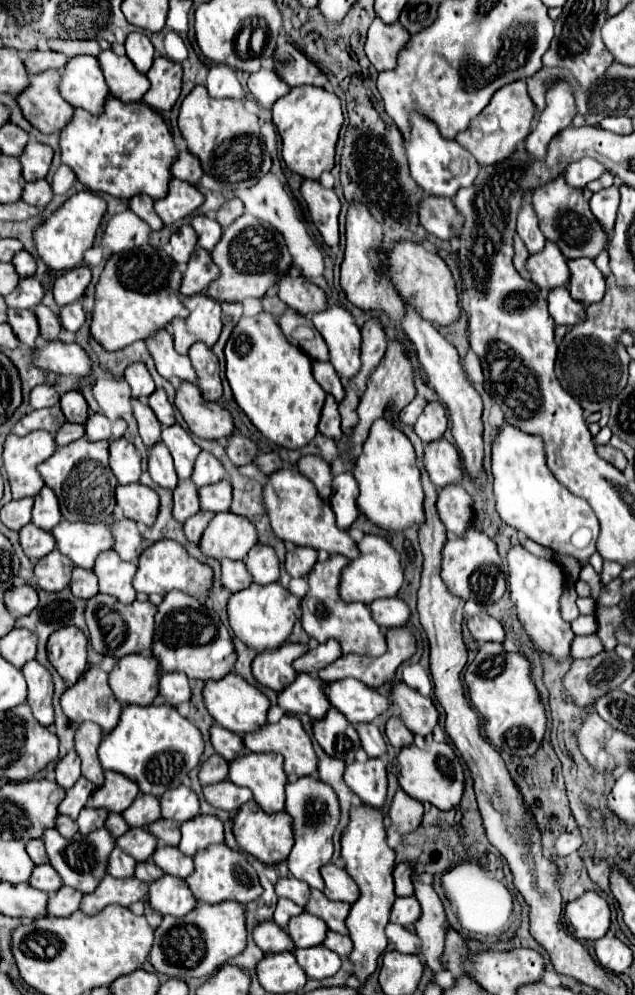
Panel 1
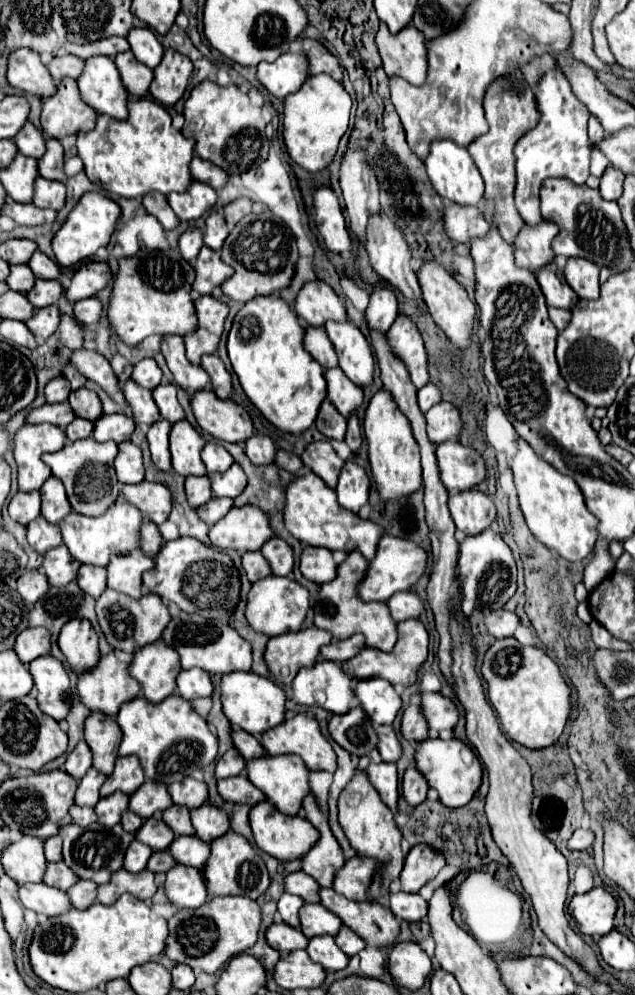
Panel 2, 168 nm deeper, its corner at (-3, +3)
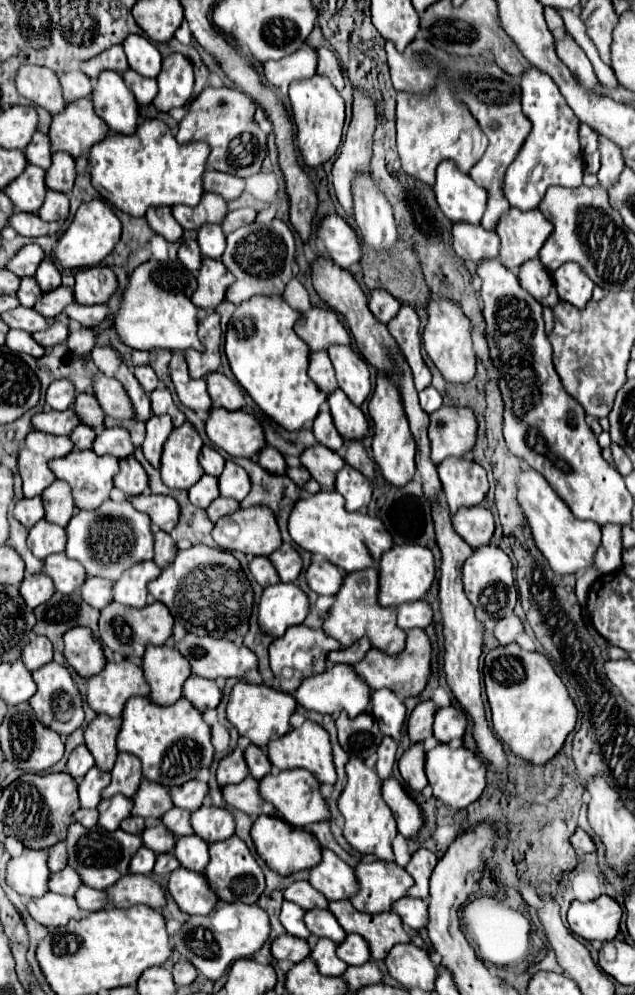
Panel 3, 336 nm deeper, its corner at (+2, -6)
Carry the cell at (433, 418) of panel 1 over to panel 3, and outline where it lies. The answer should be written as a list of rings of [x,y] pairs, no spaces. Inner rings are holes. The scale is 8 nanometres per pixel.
[[[440,407],[438,411],[430,415],[430,427],[428,427],[428,439],[432,445],[432,461],[438,465],[446,457],[464,457],[476,445],[476,433],[478,433],[478,421],[472,409]]]

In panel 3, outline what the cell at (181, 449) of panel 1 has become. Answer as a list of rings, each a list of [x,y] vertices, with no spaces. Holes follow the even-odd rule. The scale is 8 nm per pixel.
[[[190,421],[174,429],[162,453],[162,483],[170,489],[190,489],[204,475],[198,463],[200,449],[202,439]]]

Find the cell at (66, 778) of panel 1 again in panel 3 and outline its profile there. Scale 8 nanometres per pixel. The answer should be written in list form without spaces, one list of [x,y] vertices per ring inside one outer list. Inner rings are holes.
[[[78,745],[70,757],[68,757],[68,763],[66,763],[66,773],[70,773],[76,781],[82,781],[82,777],[88,773],[88,769],[94,767],[94,757],[92,753],[88,751],[86,745]]]

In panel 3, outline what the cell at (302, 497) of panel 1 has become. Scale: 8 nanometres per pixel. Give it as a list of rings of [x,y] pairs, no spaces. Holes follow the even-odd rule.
[[[334,489],[320,491],[308,499],[300,499],[292,509],[288,531],[294,543],[298,543],[302,549],[324,555],[330,563],[344,569],[346,573],[360,571],[366,567],[378,569],[382,553],[392,547],[392,535],[388,533],[384,523],[378,517],[370,517],[362,511],[348,513],[342,495]]]

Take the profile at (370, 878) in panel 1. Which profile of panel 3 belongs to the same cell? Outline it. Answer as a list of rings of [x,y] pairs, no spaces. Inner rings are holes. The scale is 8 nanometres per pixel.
[[[350,757],[346,763],[346,787],[338,799],[338,807],[340,813],[344,815],[346,823],[344,823],[344,837],[348,839],[348,843],[358,849],[360,853],[372,853],[374,857],[382,859],[382,861],[392,861],[392,839],[396,837],[396,821],[392,811],[386,807],[382,795],[380,795],[380,785],[382,781],[378,779],[376,771],[366,767],[366,763],[362,759]]]

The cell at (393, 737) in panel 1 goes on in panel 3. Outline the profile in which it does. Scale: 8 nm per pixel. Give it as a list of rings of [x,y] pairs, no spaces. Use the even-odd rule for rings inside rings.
[[[422,701],[416,705],[416,709],[410,713],[410,719],[408,719],[408,735],[412,743],[426,741],[428,737],[432,737],[432,723],[434,723],[436,711],[438,711],[438,705],[434,701]]]

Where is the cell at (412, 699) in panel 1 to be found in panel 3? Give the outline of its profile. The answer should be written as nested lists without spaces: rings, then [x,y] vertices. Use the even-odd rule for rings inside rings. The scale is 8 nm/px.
[[[442,707],[434,717],[434,737],[440,743],[450,743],[452,739],[462,739],[468,727],[466,713],[458,707]]]

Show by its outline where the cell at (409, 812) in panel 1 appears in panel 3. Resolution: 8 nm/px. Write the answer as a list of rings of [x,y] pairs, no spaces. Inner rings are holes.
[[[414,743],[410,745],[410,749],[404,751],[404,755],[398,759],[398,769],[400,775],[404,779],[404,783],[408,785],[410,791],[418,793],[428,785],[426,773],[424,773],[424,743]]]

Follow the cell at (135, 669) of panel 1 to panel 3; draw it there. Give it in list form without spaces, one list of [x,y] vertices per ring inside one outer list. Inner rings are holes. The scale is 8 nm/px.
[[[148,645],[144,675],[150,685],[150,699],[158,705],[174,705],[182,697],[182,685],[190,677],[190,663],[172,645]]]

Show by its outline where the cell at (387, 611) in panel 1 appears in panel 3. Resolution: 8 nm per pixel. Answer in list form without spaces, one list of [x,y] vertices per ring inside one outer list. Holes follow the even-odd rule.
[[[420,599],[414,603],[404,603],[398,607],[398,627],[408,631],[408,629],[426,629],[432,623],[432,607],[428,601]]]

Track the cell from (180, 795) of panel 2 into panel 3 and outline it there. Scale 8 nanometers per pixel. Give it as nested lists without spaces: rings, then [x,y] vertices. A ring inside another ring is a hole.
[[[196,779],[170,789],[170,797],[172,797],[174,805],[188,809],[188,811],[196,811],[198,807],[202,807],[206,793],[208,793],[208,785],[202,781],[196,781]]]

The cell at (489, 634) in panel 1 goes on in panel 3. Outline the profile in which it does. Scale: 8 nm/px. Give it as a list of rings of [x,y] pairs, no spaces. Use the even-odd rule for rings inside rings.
[[[510,615],[510,617],[502,619],[502,621],[498,621],[498,625],[496,625],[496,629],[494,629],[494,635],[496,635],[496,639],[500,641],[500,645],[508,645],[508,643],[516,641],[516,637],[518,637],[522,631],[524,631],[522,621],[520,621],[516,615]]]

